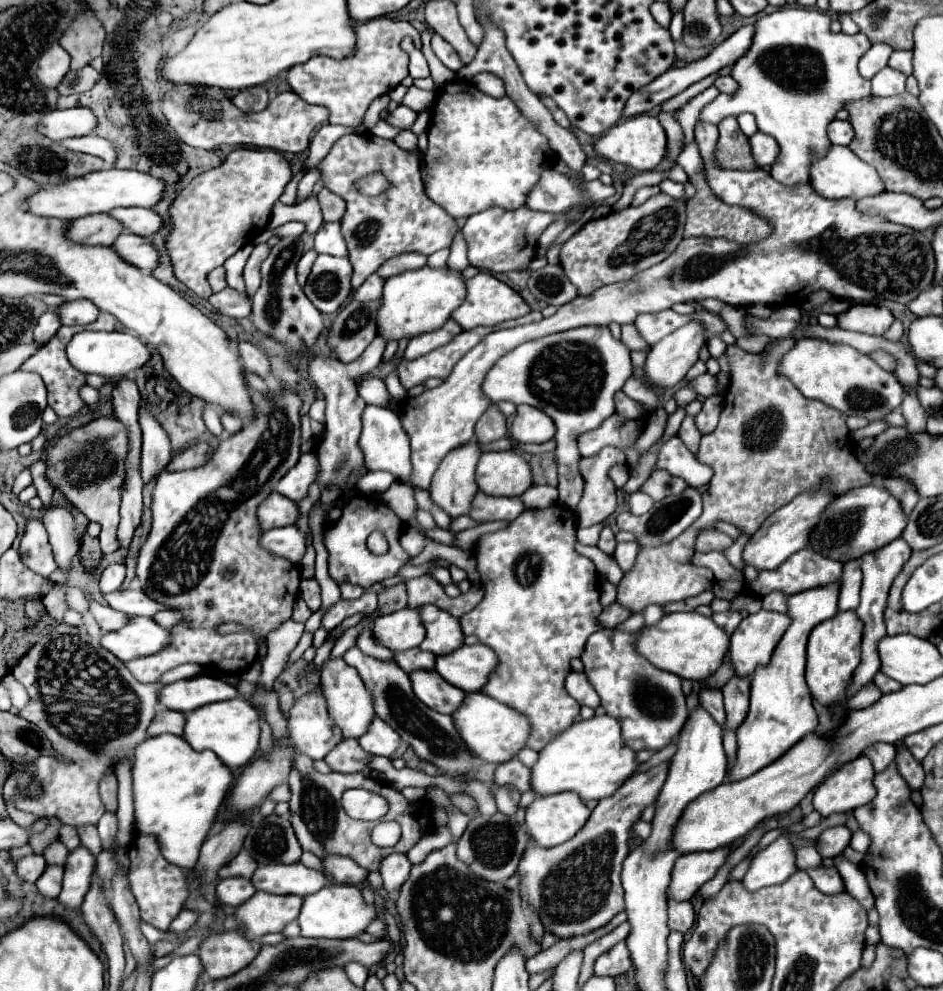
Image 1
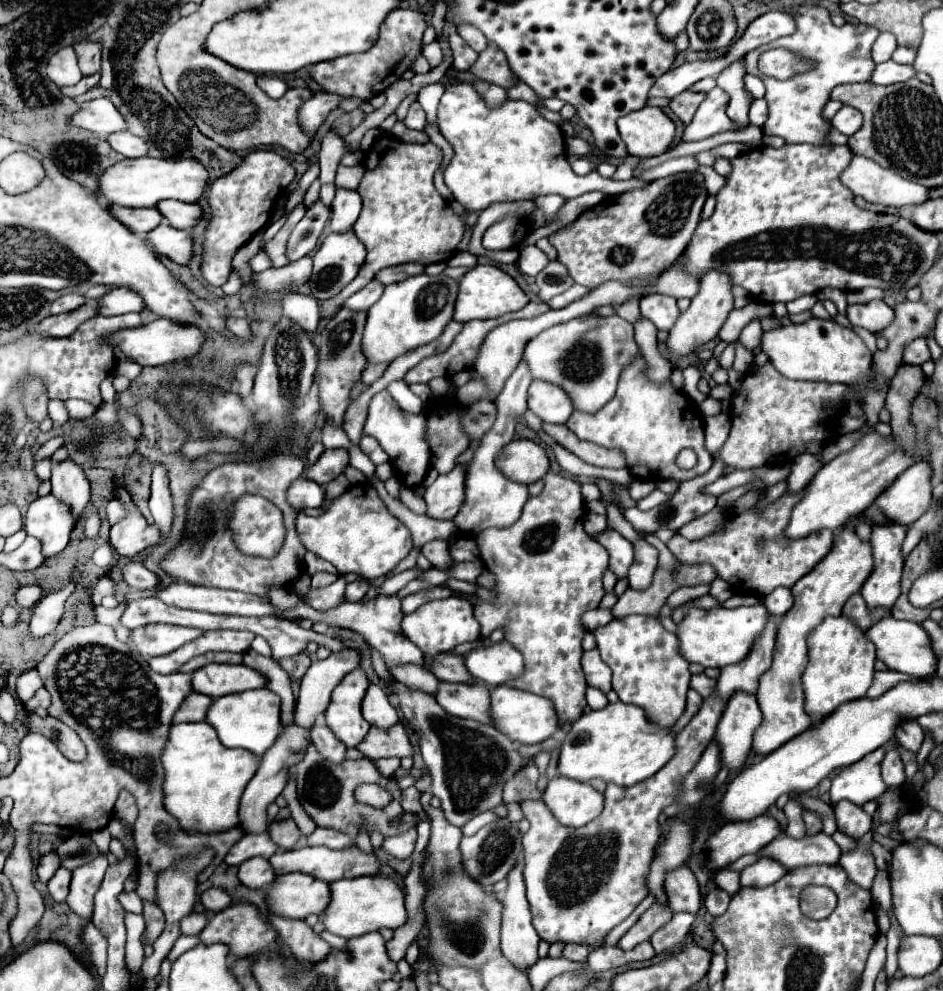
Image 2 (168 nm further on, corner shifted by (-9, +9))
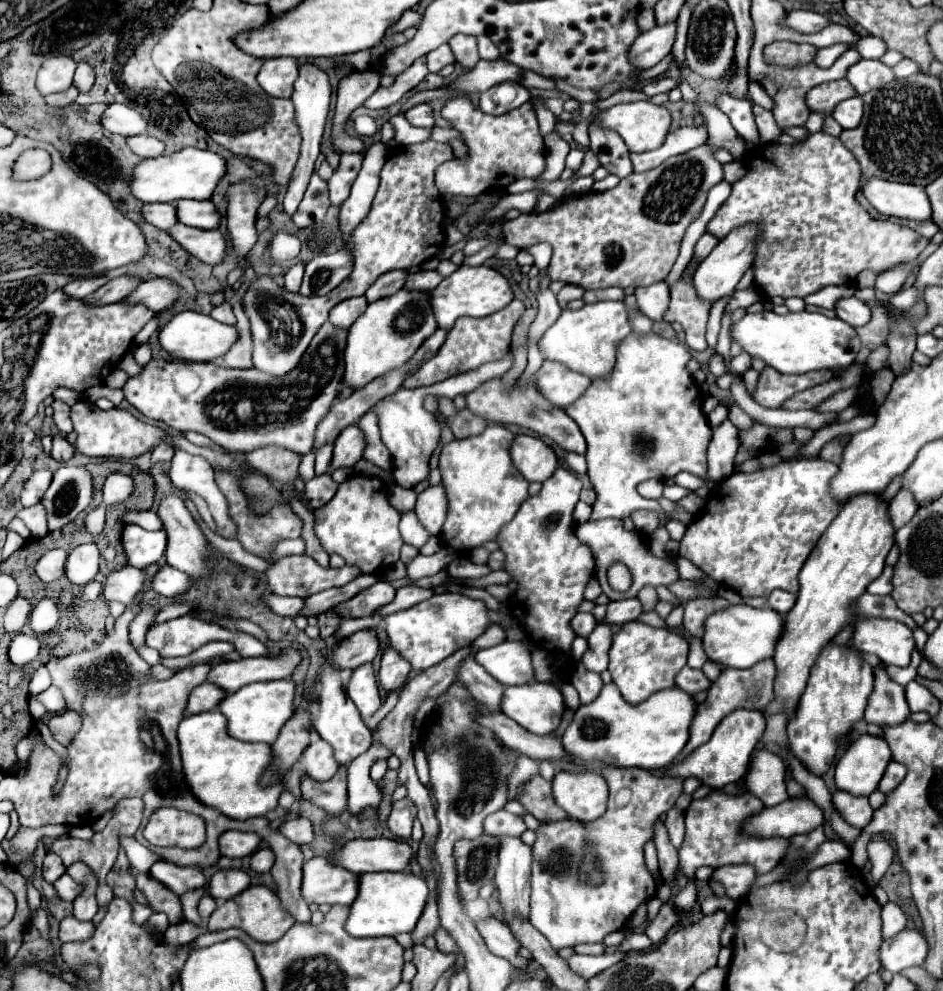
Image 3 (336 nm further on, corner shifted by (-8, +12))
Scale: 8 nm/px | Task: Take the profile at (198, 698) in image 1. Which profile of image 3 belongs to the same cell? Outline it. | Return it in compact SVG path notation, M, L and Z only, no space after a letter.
M292 647L284 649L276 657L250 657L240 661L224 661L218 665L212 665L212 671L208 675L208 681L222 687L226 693L236 693L248 683L254 681L274 681L274 679L286 679L294 673L298 663L302 661L300 653Z

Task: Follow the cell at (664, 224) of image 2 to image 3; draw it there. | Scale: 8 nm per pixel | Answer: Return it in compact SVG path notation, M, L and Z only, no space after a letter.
M704 143L692 151L666 159L666 163L662 163L656 169L650 169L646 173L632 173L610 191L578 193L558 201L550 211L530 213L530 215L522 213L516 219L510 219L502 225L506 243L514 247L536 245L542 241L550 243L552 259L550 259L548 277L552 281L572 283L584 289L604 289L604 287L624 289L624 287L642 287L642 285L662 281L666 279L666 275L670 273L678 257L680 243L688 225L702 213L708 191L724 177L722 163L718 163L714 157L716 151L718 147Z

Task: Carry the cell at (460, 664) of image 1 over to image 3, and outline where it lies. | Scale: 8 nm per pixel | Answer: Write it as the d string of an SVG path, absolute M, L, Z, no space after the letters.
M502 641L494 647L480 649L476 661L502 685L526 685L534 681L530 649L522 641Z

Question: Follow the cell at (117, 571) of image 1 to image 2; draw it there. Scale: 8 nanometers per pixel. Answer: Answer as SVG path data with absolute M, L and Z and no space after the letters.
M127 562L121 570L123 582L127 582L135 590L155 590L159 580L153 572L149 572L141 562Z

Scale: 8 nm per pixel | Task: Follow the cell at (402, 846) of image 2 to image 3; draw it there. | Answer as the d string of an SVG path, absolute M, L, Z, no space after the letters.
M400 799L392 803L392 811L388 815L388 827L398 839L410 839L414 819L416 819L416 805L410 799Z

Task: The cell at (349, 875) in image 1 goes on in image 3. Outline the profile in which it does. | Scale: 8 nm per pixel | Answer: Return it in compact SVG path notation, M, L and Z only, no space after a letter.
M296 817L296 819L288 819L284 821L278 831L288 837L290 841L302 845L302 843L310 843L310 839L314 839L314 831L310 827L310 821L306 817Z

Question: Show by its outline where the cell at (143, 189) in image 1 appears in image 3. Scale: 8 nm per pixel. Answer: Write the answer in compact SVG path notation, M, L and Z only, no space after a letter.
M186 147L182 151L176 151L172 155L160 155L154 159L144 159L134 169L134 179L130 181L134 195L144 203L172 203L178 199L210 199L206 195L212 195L218 181L226 175L226 159L218 153L212 153L208 149L196 149Z

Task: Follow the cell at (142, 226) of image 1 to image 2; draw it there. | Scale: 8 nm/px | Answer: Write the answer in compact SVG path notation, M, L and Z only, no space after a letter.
M163 200L157 202L155 208L163 214L165 222L173 228L191 228L201 218L201 208L197 204L187 204L179 200Z

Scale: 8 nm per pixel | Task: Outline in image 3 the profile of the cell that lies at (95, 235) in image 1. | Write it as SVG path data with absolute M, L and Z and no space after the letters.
M148 203L144 205L142 213L144 213L144 219L158 229L170 229L178 223L174 203Z

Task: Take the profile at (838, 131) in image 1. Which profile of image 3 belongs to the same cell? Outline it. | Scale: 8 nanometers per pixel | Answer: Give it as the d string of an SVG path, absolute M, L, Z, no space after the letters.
M850 97L834 109L834 119L844 127L844 129L854 129L858 127L862 119L862 97Z

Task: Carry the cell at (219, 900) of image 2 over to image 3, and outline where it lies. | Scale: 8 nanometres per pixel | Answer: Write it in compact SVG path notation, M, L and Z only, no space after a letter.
M244 869L218 871L218 873L214 873L214 877L208 883L210 895L218 901L230 899L230 897L238 895L240 891L244 891L246 887L250 887L250 875Z

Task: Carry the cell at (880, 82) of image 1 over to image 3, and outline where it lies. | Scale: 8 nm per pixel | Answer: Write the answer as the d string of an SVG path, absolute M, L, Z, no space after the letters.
M860 59L858 63L854 63L848 69L846 79L852 83L852 87L858 91L858 95L864 95L872 89L880 89L886 83L890 83L894 79L894 73L888 65L884 65L876 59Z

